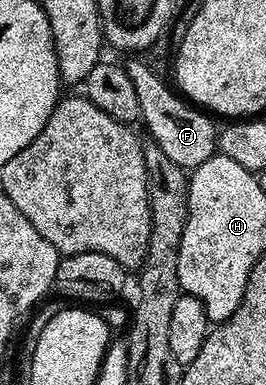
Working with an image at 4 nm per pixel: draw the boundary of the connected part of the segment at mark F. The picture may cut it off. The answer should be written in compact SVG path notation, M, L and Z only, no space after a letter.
M139 58L128 59L125 67L137 90L137 102L141 102L141 124L147 127L146 135L165 150L165 155L184 170L201 166L217 152L217 125L204 109L188 102L170 83L166 84L157 73L151 72Z

